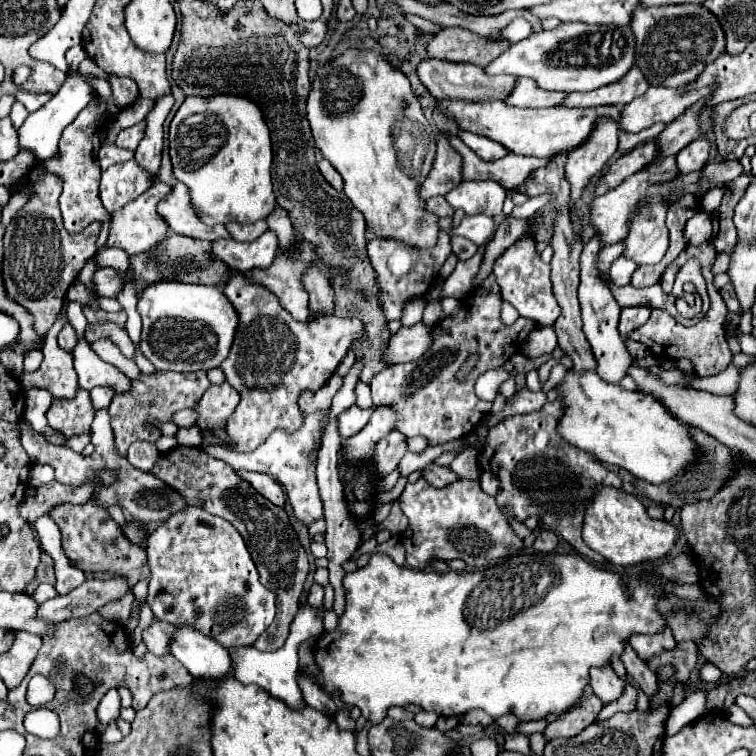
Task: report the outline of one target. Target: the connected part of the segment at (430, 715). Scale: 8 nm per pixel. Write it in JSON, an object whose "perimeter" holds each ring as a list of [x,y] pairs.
{"perimeter":[[[424,710],[417,713],[414,717],[414,720],[420,726],[431,728],[436,724],[438,715],[434,712]]]}

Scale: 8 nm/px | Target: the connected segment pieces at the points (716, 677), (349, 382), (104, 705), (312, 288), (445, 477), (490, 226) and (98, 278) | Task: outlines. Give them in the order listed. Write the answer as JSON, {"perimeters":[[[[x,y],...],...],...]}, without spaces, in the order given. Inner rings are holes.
{"perimeters":[[[[704,663],[702,665],[702,669],[700,669],[700,675],[702,675],[702,681],[704,683],[718,683],[720,681],[720,677],[722,677],[722,671],[718,671],[716,667],[714,667],[714,663]]],[[[356,360],[348,374],[344,377],[342,387],[333,397],[330,413],[328,414],[326,423],[328,423],[330,419],[336,418],[339,413],[346,411],[346,409],[356,403],[355,386],[362,369],[363,363]]],[[[110,689],[104,699],[100,701],[100,707],[98,707],[98,717],[100,717],[100,727],[98,727],[98,735],[102,735],[106,723],[110,719],[114,719],[116,715],[120,713],[120,695],[116,689]]],[[[314,269],[306,271],[302,281],[304,281],[304,285],[306,285],[308,293],[310,293],[310,305],[308,305],[310,317],[334,313],[336,303],[334,303],[334,289],[332,289],[330,281],[322,273],[318,273]]],[[[430,463],[430,465],[426,465],[426,469],[424,469],[424,475],[422,475],[432,487],[446,487],[446,485],[450,485],[450,483],[454,483],[454,481],[458,481],[458,475],[452,471],[452,469],[448,469],[448,467],[438,467],[436,463]]],[[[464,215],[460,227],[454,229],[454,235],[462,235],[470,241],[474,241],[476,245],[482,245],[492,233],[494,233],[496,225],[492,221],[492,217],[486,217],[486,215]]],[[[114,269],[96,271],[96,275],[92,275],[92,283],[96,287],[96,293],[102,297],[116,297],[124,285],[122,277]]]]}

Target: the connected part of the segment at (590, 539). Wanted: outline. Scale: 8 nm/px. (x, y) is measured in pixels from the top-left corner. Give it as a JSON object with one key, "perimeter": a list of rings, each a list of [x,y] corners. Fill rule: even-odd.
{"perimeter":[[[602,487],[586,511],[582,537],[590,549],[604,555],[612,565],[636,567],[664,559],[678,539],[678,529],[664,519],[650,519],[644,505],[634,495],[628,495],[622,489]]]}

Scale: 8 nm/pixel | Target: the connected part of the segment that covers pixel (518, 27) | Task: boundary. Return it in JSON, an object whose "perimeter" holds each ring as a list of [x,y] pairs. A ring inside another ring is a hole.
{"perimeter":[[[518,17],[518,19],[510,21],[502,31],[498,31],[496,35],[492,35],[490,39],[494,39],[494,41],[502,39],[502,41],[508,41],[510,45],[514,45],[514,43],[526,39],[530,33],[532,33],[532,25],[530,25],[526,19]]]}

